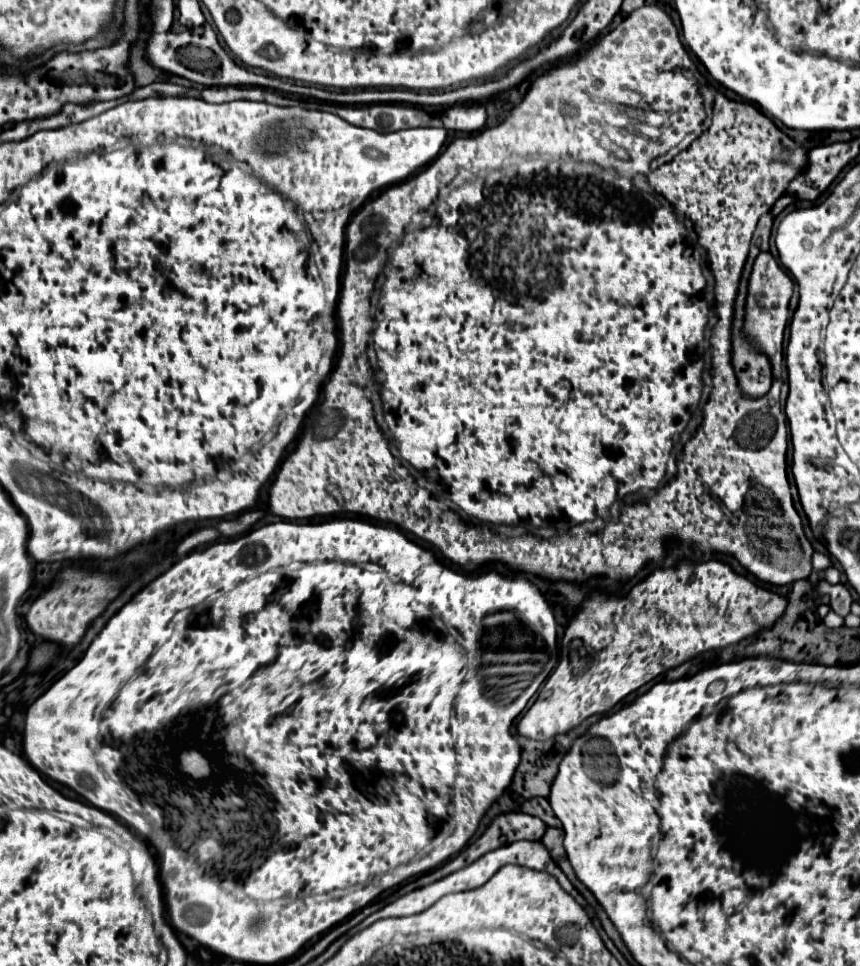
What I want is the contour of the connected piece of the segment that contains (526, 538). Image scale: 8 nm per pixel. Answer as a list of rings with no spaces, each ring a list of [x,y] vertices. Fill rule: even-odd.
[[[643,6],[643,8],[637,8],[637,10],[633,10],[633,12],[631,12],[631,14],[629,14],[629,16],[627,16],[627,18],[625,18],[625,20],[623,20],[623,22],[621,22],[621,24],[619,24],[619,26],[617,26],[617,28],[615,28],[615,30],[611,30],[611,32],[609,32],[609,34],[607,34],[607,36],[603,36],[603,38],[601,38],[601,40],[599,40],[599,42],[597,42],[597,44],[595,44],[595,46],[591,46],[591,48],[589,48],[589,50],[587,50],[587,52],[583,52],[583,54],[581,54],[581,56],[579,56],[579,58],[577,58],[577,60],[575,60],[575,62],[567,62],[567,64],[561,64],[561,66],[557,66],[557,68],[551,68],[551,70],[549,70],[549,72],[545,72],[545,74],[541,74],[541,76],[539,76],[539,78],[537,78],[537,80],[535,80],[535,82],[533,82],[533,84],[531,84],[531,86],[530,86],[530,88],[529,88],[529,89],[528,89],[528,91],[527,91],[527,96],[524,96],[524,98],[523,98],[523,101],[522,101],[522,102],[521,102],[521,103],[520,103],[520,104],[519,104],[519,105],[518,105],[518,106],[517,106],[517,107],[514,107],[514,108],[513,108],[513,109],[512,109],[512,110],[511,110],[511,111],[510,111],[510,112],[509,112],[509,116],[507,116],[507,118],[505,118],[505,120],[503,120],[503,122],[501,122],[501,124],[497,124],[497,126],[493,126],[493,128],[485,128],[485,129],[484,129],[484,130],[481,130],[481,131],[480,131],[480,132],[479,132],[479,133],[478,133],[478,134],[477,134],[477,135],[471,135],[471,136],[468,136],[468,137],[457,137],[457,138],[456,138],[456,139],[454,139],[454,140],[453,140],[453,141],[452,141],[452,142],[451,142],[451,143],[450,143],[450,144],[449,144],[449,146],[448,146],[448,148],[447,148],[447,149],[446,149],[446,150],[445,150],[445,152],[444,152],[444,153],[442,153],[442,154],[440,154],[440,155],[439,155],[439,156],[438,156],[438,157],[437,157],[437,160],[436,160],[436,161],[435,161],[435,160],[434,160],[434,161],[433,161],[433,162],[431,162],[431,163],[430,163],[430,164],[429,164],[429,165],[427,165],[427,166],[429,166],[429,167],[428,167],[428,168],[427,168],[427,166],[426,166],[426,167],[425,167],[425,168],[424,168],[424,169],[423,169],[423,170],[422,170],[422,171],[421,171],[421,172],[420,172],[420,173],[419,173],[419,172],[418,172],[418,173],[417,173],[417,174],[415,174],[415,175],[414,175],[414,176],[412,176],[412,177],[410,177],[410,178],[408,178],[408,179],[407,179],[407,180],[408,180],[408,181],[407,181],[407,180],[406,180],[406,181],[404,181],[404,182],[400,182],[400,183],[399,183],[399,184],[396,184],[396,185],[395,185],[395,184],[394,184],[394,185],[391,185],[391,186],[389,186],[389,187],[388,187],[388,188],[386,188],[386,189],[384,189],[384,190],[383,190],[383,192],[381,192],[381,194],[379,194],[379,196],[377,196],[377,198],[371,198],[371,200],[369,200],[369,202],[367,202],[367,204],[363,204],[363,206],[361,206],[361,208],[359,208],[359,210],[357,210],[357,214],[355,214],[355,216],[353,216],[353,218],[351,218],[351,222],[349,222],[349,226],[347,226],[347,244],[345,244],[345,274],[343,274],[343,288],[341,288],[341,291],[340,291],[340,297],[339,297],[339,301],[338,301],[338,304],[337,304],[337,310],[336,310],[336,312],[337,312],[337,314],[339,314],[339,324],[341,324],[341,348],[339,348],[339,360],[337,360],[337,366],[335,366],[335,370],[333,370],[333,372],[331,372],[331,376],[329,376],[329,382],[327,382],[327,384],[325,384],[325,388],[323,388],[323,398],[321,398],[321,402],[319,402],[319,408],[317,408],[317,410],[319,410],[319,420],[317,420],[317,426],[311,426],[311,418],[309,418],[309,424],[307,424],[307,430],[305,430],[305,432],[303,432],[303,434],[301,434],[301,438],[299,438],[299,442],[297,442],[297,446],[295,446],[295,450],[293,450],[293,452],[291,452],[291,454],[289,454],[289,456],[287,456],[287,458],[285,458],[285,462],[283,462],[283,464],[281,464],[281,468],[279,468],[279,472],[277,472],[277,480],[275,480],[275,482],[273,482],[273,484],[271,484],[271,488],[269,488],[269,510],[271,510],[271,512],[273,512],[273,514],[277,514],[277,516],[281,516],[281,518],[287,518],[287,520],[303,520],[303,518],[315,518],[315,516],[327,516],[327,494],[329,494],[329,492],[327,492],[327,486],[339,486],[339,490],[341,490],[341,496],[343,496],[343,504],[341,504],[341,502],[339,502],[339,506],[341,506],[341,508],[339,508],[339,512],[343,512],[343,510],[347,510],[347,512],[353,512],[353,514],[357,514],[357,516],[365,516],[365,518],[371,518],[371,520],[381,520],[381,522],[385,522],[385,524],[393,524],[393,526],[397,526],[397,528],[401,528],[401,530],[407,530],[407,532],[413,532],[413,534],[415,534],[415,536],[419,536],[419,538],[423,538],[423,540],[427,540],[427,542],[431,542],[431,544],[433,544],[433,546],[435,546],[435,548],[439,548],[439,550],[441,550],[441,552],[443,552],[443,556],[447,556],[447,558],[449,558],[449,560],[453,560],[453,562],[457,562],[457,564],[461,564],[461,566],[463,566],[463,568],[467,568],[467,570],[475,570],[475,568],[477,568],[477,566],[479,566],[479,564],[483,564],[483,562],[495,562],[495,560],[499,560],[499,562],[505,562],[505,564],[509,564],[509,566],[511,566],[511,568],[515,568],[515,570],[523,570],[523,572],[533,572],[533,574],[537,574],[537,576],[541,576],[541,578],[547,578],[547,580],[567,580],[567,582],[583,582],[583,580],[587,580],[587,578],[591,578],[591,576],[611,576],[611,578],[617,578],[617,580],[627,580],[627,578],[631,578],[631,576],[633,576],[633,574],[635,574],[635,572],[637,572],[637,570],[641,570],[641,568],[643,568],[643,566],[645,566],[645,562],[647,562],[647,560],[661,560],[661,558],[663,558],[663,556],[665,556],[665,550],[663,550],[663,540],[665,540],[665,538],[669,538],[669,536],[673,536],[673,538],[677,538],[677,540],[683,540],[683,542],[687,542],[687,544],[691,544],[691,546],[695,546],[695,548],[697,548],[697,550],[705,550],[705,552],[715,552],[715,550],[721,550],[721,552],[729,552],[729,554],[733,554],[733,556],[735,556],[735,558],[737,558],[737,560],[739,560],[739,562],[741,562],[741,564],[743,564],[743,566],[745,566],[745,568],[747,568],[747,570],[749,570],[749,572],[751,572],[751,574],[755,574],[755,576],[757,576],[757,578],[759,578],[759,580],[765,580],[765,582],[781,582],[781,584],[785,584],[785,582],[787,582],[787,576],[783,576],[783,574],[785,574],[785,570],[807,570],[807,572],[809,572],[809,570],[811,570],[811,554],[813,554],[813,548],[811,548],[811,544],[809,544],[809,540],[807,540],[807,538],[805,538],[805,534],[803,534],[803,528],[801,528],[801,518],[799,518],[799,514],[797,514],[797,512],[795,512],[795,508],[793,508],[793,500],[791,500],[791,492],[789,492],[789,480],[787,480],[787,464],[785,464],[785,458],[787,458],[787,420],[785,420],[785,414],[783,414],[783,412],[781,412],[781,408],[779,408],[779,404],[777,404],[777,402],[775,402],[775,400],[773,400],[773,398],[771,398],[771,396],[763,396],[763,398],[757,398],[757,400],[753,400],[753,398],[743,398],[743,396],[741,396],[741,392],[739,392],[739,390],[737,390],[737,384],[735,384],[735,374],[733,374],[733,372],[731,372],[731,362],[729,362],[729,350],[731,350],[731,332],[729,332],[729,328],[731,328],[731,314],[733,314],[733,300],[735,300],[735,294],[737,294],[737,284],[739,284],[739,276],[741,276],[741,270],[743,270],[743,264],[745,264],[745,258],[747,258],[747,252],[749,252],[749,242],[751,242],[751,236],[753,236],[753,230],[755,230],[755,224],[757,224],[757,220],[759,220],[759,216],[763,216],[763,212],[767,212],[767,208],[771,208],[771,206],[773,206],[773,204],[775,204],[775,202],[777,202],[777,200],[779,200],[779,198],[781,198],[781,196],[783,196],[783,188],[785,188],[785,186],[787,186],[787,180],[791,180],[791,178],[795,178],[795,176],[797,176],[797,174],[799,174],[799,172],[801,172],[801,170],[803,170],[803,168],[805,168],[805,164],[807,164],[807,154],[805,154],[805,150],[803,150],[803,148],[801,148],[801,146],[797,146],[797,144],[795,144],[795,142],[793,142],[793,140],[791,140],[791,138],[789,138],[789,136],[787,136],[787,134],[783,134],[783,132],[781,132],[781,130],[779,130],[779,128],[777,128],[777,126],[775,126],[775,124],[773,124],[773,122],[771,122],[771,120],[769,120],[769,118],[767,118],[767,116],[765,116],[765,114],[763,114],[763,112],[761,112],[761,110],[759,110],[759,108],[757,108],[757,106],[751,106],[751,104],[747,104],[747,102],[743,102],[743,100],[729,100],[729,98],[725,98],[725,96],[723,96],[723,94],[719,94],[719,96],[715,96],[715,100],[713,100],[713,110],[711,110],[711,118],[713,118],[713,120],[711,120],[711,126],[709,126],[709,128],[707,128],[707,130],[703,130],[703,132],[701,132],[701,136],[699,136],[699,138],[695,138],[695,140],[693,140],[693,144],[691,144],[691,146],[689,146],[689,148],[687,148],[687,150],[683,150],[683,152],[679,152],[679,154],[677,154],[677,156],[675,156],[675,158],[673,158],[673,160],[671,160],[671,162],[667,162],[667,164],[665,164],[665,166],[661,166],[661,168],[657,168],[657,170],[653,170],[653,172],[647,172],[647,174],[645,174],[645,176],[647,176],[647,180],[649,180],[649,184],[651,184],[651,188],[653,188],[653,190],[655,190],[655,192],[659,192],[659,194],[661,194],[661,196],[665,196],[665,198],[667,198],[667,200],[669,200],[669,204],[671,204],[671,206],[673,206],[673,208],[675,208],[675,212],[681,212],[681,214],[685,214],[685,216],[687,216],[687,218],[689,218],[689,220],[691,220],[691,222],[693,222],[693,228],[695,228],[695,232],[697,232],[697,238],[699,238],[699,244],[701,244],[701,246],[703,246],[703,248],[705,248],[705,252],[707,252],[707,260],[709,260],[709,270],[711,270],[711,274],[713,274],[713,276],[715,276],[715,304],[713,304],[713,312],[715,312],[715,316],[717,316],[717,324],[715,324],[715,326],[713,326],[713,330],[711,330],[711,338],[709,338],[709,342],[711,342],[711,366],[713,366],[713,368],[711,368],[711,380],[713,380],[713,388],[711,388],[711,392],[709,392],[709,400],[707,400],[707,402],[705,402],[705,406],[703,406],[703,422],[701,422],[701,424],[699,424],[699,426],[697,426],[697,430],[695,430],[695,432],[693,432],[693,436],[691,436],[691,438],[689,438],[689,442],[687,442],[687,444],[685,444],[685,445],[684,445],[684,446],[683,446],[683,448],[682,448],[682,450],[681,450],[681,455],[680,455],[680,456],[679,456],[679,460],[677,460],[677,474],[675,474],[675,476],[673,476],[673,478],[671,478],[671,480],[669,480],[669,484],[667,484],[667,486],[663,486],[663,488],[659,488],[659,490],[657,490],[657,492],[655,492],[655,494],[653,494],[653,496],[651,496],[651,498],[649,498],[649,502],[645,502],[645,504],[643,504],[643,502],[637,502],[637,504],[633,504],[633,506],[631,506],[631,504],[627,504],[627,506],[621,506],[621,514],[619,514],[619,520],[617,520],[617,522],[615,522],[615,520],[613,520],[613,518],[611,518],[611,516],[609,516],[609,518],[607,518],[607,520],[605,520],[605,528],[603,528],[603,530],[599,530],[599,532],[593,532],[593,534],[591,534],[591,532],[587,532],[587,530],[583,530],[583,528],[581,528],[581,526],[577,526],[577,528],[573,528],[573,530],[567,530],[567,528],[571,528],[571,526],[575,526],[575,524],[581,524],[581,522],[591,522],[591,520],[593,520],[593,518],[595,518],[595,516],[601,516],[601,518],[605,518],[605,514],[607,514],[607,512],[609,512],[609,506],[611,506],[611,504],[613,504],[613,502],[615,502],[615,500],[617,500],[617,498],[623,498],[623,496],[625,496],[625,494],[629,494],[629,492],[637,492],[637,490],[641,490],[641,488],[655,488],[655,486],[657,486],[657,484],[659,484],[659,482],[661,482],[661,478],[663,478],[663,474],[665,474],[665,466],[667,466],[667,460],[669,460],[669,452],[671,452],[671,448],[673,448],[673,444],[675,444],[675,442],[677,442],[677,436],[679,436],[679,432],[681,432],[681,430],[683,430],[683,428],[685,428],[685,426],[687,426],[687,422],[689,422],[689,416],[691,416],[691,412],[693,412],[693,410],[695,410],[695,408],[697,408],[697,404],[699,404],[699,398],[701,398],[701,390],[703,390],[703,388],[701,388],[701,372],[703,372],[703,368],[705,368],[705,364],[703,364],[703,356],[705,356],[705,350],[703,350],[703,348],[705,348],[705,338],[703,338],[703,328],[705,328],[705,324],[707,324],[707,312],[709,312],[709,304],[707,304],[707,300],[705,300],[705,296],[703,296],[703,294],[705,294],[705,278],[703,278],[703,274],[701,274],[701,262],[699,262],[699,254],[697,254],[697,252],[695,252],[695,250],[693,250],[693,248],[691,248],[691,246],[689,246],[689,244],[687,244],[687,242],[685,242],[685,238],[687,238],[687,232],[685,232],[685,226],[683,226],[683,224],[681,224],[681,222],[679,222],[679,220],[677,220],[677,214],[675,214],[675,212],[673,212],[673,208],[671,208],[671,206],[669,206],[669,204],[667,204],[667,206],[665,206],[665,204],[663,204],[663,202],[661,202],[661,200],[659,200],[659,198],[657,198],[657,196],[655,196],[655,194],[639,194],[639,192],[637,192],[637,190],[633,190],[633,182],[631,182],[631,186],[621,186],[621,184],[619,184],[619,182],[607,182],[607,180],[599,180],[599,166],[603,166],[603,168],[613,168],[613,170],[617,170],[617,174],[637,174],[637,170],[635,170],[635,168],[633,168],[633,160],[631,160],[631,158],[627,158],[627,160],[621,160],[621,158],[617,158],[617,156],[615,156],[615,154],[614,154],[614,153],[615,153],[615,152],[611,152],[611,153],[612,153],[612,154],[611,154],[611,153],[610,153],[610,152],[609,152],[609,150],[607,150],[607,148],[605,148],[605,146],[600,146],[600,144],[599,144],[599,142],[598,142],[598,141],[597,141],[597,142],[595,142],[595,140],[603,140],[603,136],[609,136],[609,138],[611,138],[611,140],[613,140],[613,142],[615,142],[615,144],[619,144],[619,146],[621,146],[621,144],[633,144],[633,146],[637,146],[637,144],[639,144],[639,142],[649,142],[649,134],[669,134],[669,128],[677,128],[677,126],[675,126],[675,118],[673,118],[673,116],[671,116],[671,114],[673,114],[673,112],[679,112],[679,116],[695,116],[695,108],[703,108],[703,98],[701,98],[701,92],[699,92],[699,86],[697,86],[697,84],[699,84],[699,82],[701,82],[701,74],[699,74],[699,70],[697,70],[697,66],[695,66],[695,64],[693,64],[693,60],[691,60],[691,58],[689,58],[689,54],[687,54],[687,50],[685,50],[685,46],[683,46],[683,44],[681,44],[681,40],[679,40],[679,32],[677,32],[677,28],[675,28],[675,26],[673,26],[673,22],[671,22],[671,18],[669,18],[669,14],[667,14],[667,12],[665,12],[665,10],[661,10],[661,8],[659,8],[659,6]],[[533,156],[539,156],[539,158],[543,158],[543,156],[551,156],[551,158],[567,158],[567,156],[571,156],[571,158],[573,158],[573,160],[551,160],[551,164],[547,164],[547,160],[527,160],[527,158],[533,158]],[[527,168],[531,168],[531,172],[535,172],[535,168],[539,168],[539,172],[551,172],[551,176],[555,176],[555,188],[523,188],[523,196],[519,196],[519,200],[517,200],[517,196],[513,196],[513,194],[515,194],[515,192],[511,192],[511,188],[519,188],[519,184],[523,184],[523,180],[527,180],[527,176],[519,176],[519,172],[527,172]],[[729,174],[731,174],[731,176],[747,176],[747,178],[739,178],[739,180],[737,180],[737,178],[735,178],[735,184],[725,184],[725,182],[721,182],[721,180],[725,180],[725,178],[721,178],[721,176],[729,176]],[[543,202],[557,202],[557,204],[565,204],[565,212],[563,212],[563,216],[555,216],[555,220],[547,220],[547,208],[543,208]],[[423,211],[424,211],[424,213],[425,213],[425,214],[426,214],[426,212],[427,212],[427,214],[428,214],[428,215],[429,215],[429,216],[430,216],[430,220],[429,220],[429,222],[425,222],[425,220],[423,220],[423,222],[421,222],[421,224],[419,224],[419,226],[417,226],[417,228],[413,228],[413,226],[411,226],[411,218],[413,218],[413,216],[414,216],[414,215],[415,215],[415,214],[417,214],[417,213],[419,213],[419,212],[423,212]],[[519,228],[521,228],[521,232],[523,232],[523,238],[519,238],[519,240],[529,240],[529,244],[499,244],[499,240],[503,240],[503,236],[511,236],[511,232],[519,232]],[[395,242],[401,242],[401,244],[399,244],[399,248],[395,248],[395,252],[393,252],[393,254],[391,254],[391,248],[393,248],[393,244],[395,244]],[[381,274],[387,274],[387,282],[385,282],[385,286],[383,286],[383,292],[381,292],[381,302],[379,302],[379,306],[377,306],[377,314],[375,314],[375,324],[373,324],[373,318],[371,318],[371,294],[373,294],[373,290],[375,290],[375,282],[377,282],[377,278],[379,278],[379,276],[381,276]],[[371,328],[373,328],[373,342],[375,342],[375,352],[377,352],[377,358],[379,358],[379,368],[377,368],[377,374],[375,374],[375,370],[373,370],[373,368],[371,368],[371,364],[369,364],[369,358],[367,358],[367,356],[365,356],[365,354],[359,354],[359,348],[357,348],[357,344],[367,344],[367,342],[369,342],[369,336],[371,336]],[[377,376],[379,376],[379,382],[381,382],[381,390],[383,390],[383,398],[381,398],[381,400],[383,400],[383,406],[385,406],[385,420],[387,420],[387,424],[389,424],[389,428],[391,428],[391,438],[393,438],[393,440],[395,440],[395,444],[397,444],[397,446],[399,446],[399,450],[401,450],[401,456],[403,456],[403,460],[407,460],[407,462],[409,462],[409,464],[411,464],[411,466],[413,466],[413,468],[417,468],[417,470],[420,470],[420,471],[421,471],[421,472],[422,472],[422,473],[423,473],[423,474],[424,474],[424,476],[425,476],[425,477],[426,477],[426,478],[427,478],[427,479],[428,479],[428,480],[429,480],[429,481],[431,481],[431,482],[434,482],[434,483],[435,483],[435,484],[436,484],[436,487],[437,487],[437,493],[438,493],[438,494],[439,494],[439,495],[440,495],[440,496],[444,496],[444,497],[448,497],[448,498],[451,498],[451,500],[453,500],[453,502],[455,502],[455,504],[457,504],[457,506],[459,506],[459,508],[463,508],[463,510],[465,510],[465,512],[467,512],[467,514],[469,514],[469,516],[475,516],[475,518],[479,518],[479,520],[487,520],[487,522],[493,522],[493,524],[517,524],[517,522],[519,522],[519,520],[521,520],[521,522],[529,522],[529,524],[533,524],[533,526],[547,526],[547,524],[553,524],[553,526],[555,526],[555,528],[563,528],[563,530],[559,530],[559,532],[555,532],[555,536],[551,536],[551,538],[541,538],[541,536],[533,536],[533,534],[521,534],[521,536],[515,536],[515,538],[513,538],[513,536],[503,536],[503,534],[497,534],[497,532],[495,532],[495,530],[491,530],[491,528],[489,528],[489,526],[473,526],[473,524],[465,524],[465,522],[463,522],[463,520],[461,520],[461,518],[459,518],[459,516],[457,516],[457,514],[455,514],[455,512],[453,512],[453,510],[451,510],[451,508],[447,508],[447,506],[445,506],[445,502],[443,502],[443,500],[437,500],[437,498],[435,498],[435,496],[433,496],[433,494],[431,494],[431,492],[429,492],[429,490],[425,490],[425,488],[421,488],[421,486],[419,486],[419,484],[417,484],[417,482],[415,482],[415,478],[413,478],[413,476],[411,476],[411,474],[409,474],[409,470],[407,470],[407,468],[405,468],[405,466],[403,466],[403,464],[401,464],[401,460],[399,460],[399,458],[395,458],[395,456],[393,456],[393,454],[391,454],[391,450],[389,450],[389,438],[387,438],[387,434],[385,434],[385,432],[383,432],[383,430],[381,430],[381,428],[379,428],[379,424],[377,424],[377,422],[375,422],[375,418],[373,418],[373,408],[371,408],[371,396],[373,396],[373,382],[375,382],[375,378],[377,378]],[[741,422],[745,422],[745,426],[747,426],[747,430],[745,430],[745,428],[741,428],[741,426],[739,426],[739,424],[741,424]],[[765,492],[771,492],[771,496],[773,496],[773,500],[775,500],[775,504],[779,504],[779,512],[783,512],[783,514],[779,514],[779,516],[777,516],[777,520],[775,520],[775,518],[773,518],[773,516],[771,516],[771,520],[763,520],[763,516],[759,516],[759,514],[765,514],[765,510],[767,510],[767,504],[765,504]],[[721,504],[725,504],[725,506],[727,506],[727,508],[729,508],[729,510],[731,510],[731,512],[739,512],[739,516],[737,516],[737,524],[731,524],[731,518],[729,518],[729,516],[727,516],[727,514],[725,514],[725,512],[723,512],[723,506],[721,506]],[[771,564],[781,564],[781,566],[779,566],[779,568],[783,568],[783,572],[777,572],[777,574],[779,574],[779,576],[783,576],[783,578],[779,578],[779,576],[777,576],[777,578],[773,578],[773,576],[771,576],[771,574],[773,574],[773,572],[771,572],[771,570],[773,570],[773,566],[771,566]]]

